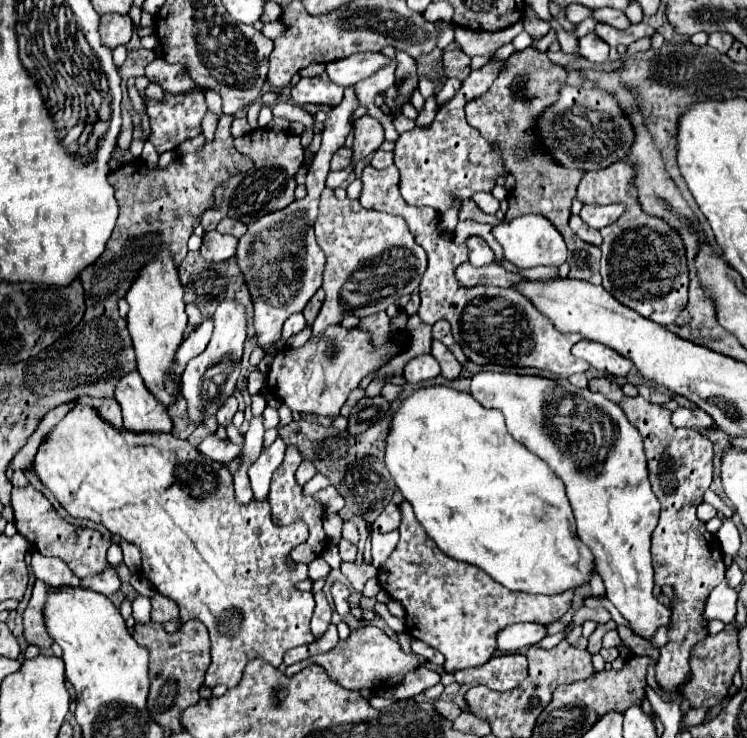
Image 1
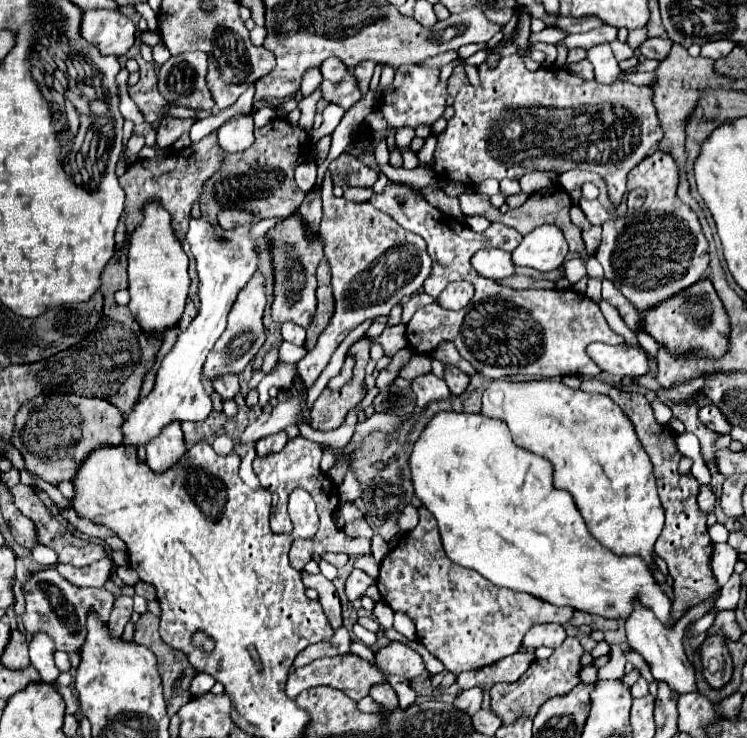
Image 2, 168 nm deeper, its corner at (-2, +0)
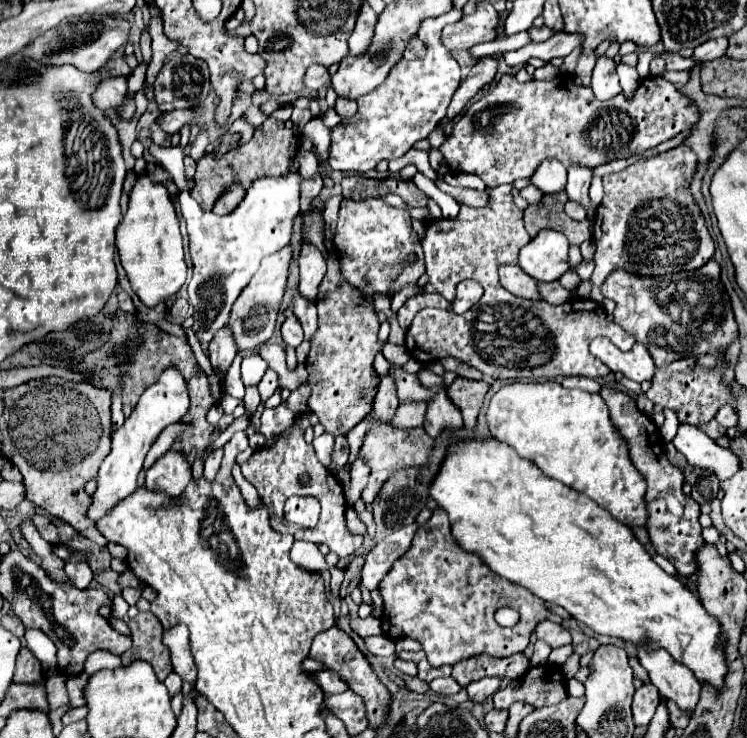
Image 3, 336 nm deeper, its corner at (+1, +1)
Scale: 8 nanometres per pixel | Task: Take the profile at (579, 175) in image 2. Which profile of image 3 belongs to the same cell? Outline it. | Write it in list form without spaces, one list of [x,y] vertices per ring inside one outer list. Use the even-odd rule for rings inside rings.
[[[682,144],[650,160],[640,160],[622,172],[604,176],[604,198],[596,210],[598,218],[594,220],[592,226],[594,244],[596,244],[596,254],[594,254],[596,268],[590,278],[592,284],[590,300],[602,302],[600,286],[606,280],[606,276],[616,268],[626,268],[642,276],[650,274],[664,276],[678,270],[696,270],[714,256],[714,240],[710,238],[706,220],[690,192],[690,182],[696,174],[696,166],[698,166],[698,156],[686,144]]]

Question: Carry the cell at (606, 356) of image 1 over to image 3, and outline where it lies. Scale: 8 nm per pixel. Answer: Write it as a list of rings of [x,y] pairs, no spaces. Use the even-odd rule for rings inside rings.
[[[596,338],[590,342],[590,352],[596,358],[600,358],[612,372],[620,372],[634,382],[644,382],[644,380],[654,378],[656,366],[648,354],[648,350],[640,344],[636,344],[628,352],[622,352],[608,338]]]

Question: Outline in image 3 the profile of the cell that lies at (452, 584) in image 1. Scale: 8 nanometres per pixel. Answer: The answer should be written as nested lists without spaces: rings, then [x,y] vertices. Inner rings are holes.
[[[442,508],[434,510],[432,518],[420,526],[412,548],[404,558],[394,562],[378,590],[384,598],[384,636],[390,640],[404,636],[418,640],[432,666],[454,666],[456,662],[478,654],[512,656],[524,652],[536,624],[550,614],[544,608],[544,602],[530,590],[492,574],[480,558],[464,552],[454,540],[450,518]],[[502,606],[520,612],[522,620],[514,628],[502,628],[494,620],[496,610]]]

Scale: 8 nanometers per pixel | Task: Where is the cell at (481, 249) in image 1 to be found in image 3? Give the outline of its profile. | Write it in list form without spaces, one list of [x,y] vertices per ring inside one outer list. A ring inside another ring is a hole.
[[[504,264],[500,266],[500,282],[502,286],[512,292],[518,298],[528,298],[528,300],[542,300],[540,292],[538,292],[538,284],[536,280],[528,278],[528,274],[520,268],[520,266],[510,266]]]

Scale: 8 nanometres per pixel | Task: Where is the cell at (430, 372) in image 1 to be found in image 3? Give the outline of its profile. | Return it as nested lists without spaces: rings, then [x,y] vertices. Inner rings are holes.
[[[446,390],[438,392],[432,402],[428,402],[428,414],[424,422],[424,430],[432,436],[438,438],[440,432],[444,430],[460,430],[464,426],[460,410],[450,402],[446,396]]]

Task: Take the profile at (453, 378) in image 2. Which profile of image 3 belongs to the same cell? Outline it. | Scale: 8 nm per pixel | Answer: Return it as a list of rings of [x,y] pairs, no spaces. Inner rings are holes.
[[[456,378],[456,382],[452,386],[448,386],[448,390],[446,390],[448,398],[452,398],[456,408],[462,412],[462,418],[464,418],[464,424],[468,430],[476,428],[476,418],[484,404],[484,396],[486,396],[488,388],[490,388],[490,384],[484,380],[476,382],[476,380]]]

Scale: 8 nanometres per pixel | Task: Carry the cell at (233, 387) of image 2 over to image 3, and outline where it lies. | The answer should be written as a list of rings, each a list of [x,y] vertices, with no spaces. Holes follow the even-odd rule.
[[[224,326],[222,330],[216,332],[212,342],[208,344],[208,354],[210,354],[212,366],[218,366],[218,370],[222,374],[226,374],[234,356],[238,354],[236,342],[232,342],[232,330],[228,330],[228,326]]]

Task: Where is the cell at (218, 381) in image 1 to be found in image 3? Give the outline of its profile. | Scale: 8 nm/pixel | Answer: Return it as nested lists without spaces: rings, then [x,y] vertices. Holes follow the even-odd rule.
[[[284,246],[282,250],[264,258],[260,264],[260,270],[252,276],[248,286],[242,290],[242,294],[234,302],[228,324],[234,332],[234,340],[238,344],[238,350],[248,350],[248,352],[256,350],[258,346],[268,342],[268,338],[272,336],[274,326],[276,326],[276,318],[280,312],[282,296],[286,290],[286,282],[288,282],[290,262],[292,262],[292,248],[290,246]]]

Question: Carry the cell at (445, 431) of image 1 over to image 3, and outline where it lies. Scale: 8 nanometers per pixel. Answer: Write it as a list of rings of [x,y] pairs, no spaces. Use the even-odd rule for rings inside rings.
[[[488,438],[488,440],[472,440],[472,442],[454,442],[450,446],[450,452],[438,472],[438,476],[434,478],[432,486],[430,486],[430,496],[448,512],[450,516],[450,522],[452,522],[452,536],[458,540],[458,544],[468,550],[468,552],[474,552],[478,554],[482,560],[488,562],[488,566],[502,578],[510,580],[510,582],[516,582],[524,588],[528,588],[532,594],[536,594],[540,600],[546,600],[546,602],[554,602],[558,606],[562,606],[572,618],[576,618],[578,622],[586,624],[590,630],[594,630],[596,634],[604,634],[604,636],[614,636],[614,638],[622,638],[626,642],[632,642],[636,646],[640,644],[646,644],[650,650],[658,650],[658,648],[664,648],[676,662],[688,666],[694,676],[698,678],[700,684],[710,684],[714,686],[718,692],[720,688],[724,686],[724,678],[728,674],[728,664],[726,664],[726,652],[724,652],[724,636],[722,636],[722,628],[720,628],[720,622],[716,622],[716,618],[712,618],[700,598],[688,590],[680,578],[676,576],[670,576],[666,574],[654,560],[652,556],[648,554],[648,550],[636,540],[636,536],[632,534],[632,530],[628,526],[624,526],[622,522],[614,520],[612,516],[608,516],[608,512],[604,508],[600,508],[596,502],[592,502],[588,496],[584,494],[578,494],[576,490],[572,490],[570,486],[562,484],[562,482],[556,482],[552,478],[548,478],[534,462],[526,460],[526,458],[520,458],[508,444],[504,442],[498,442],[494,438]]]

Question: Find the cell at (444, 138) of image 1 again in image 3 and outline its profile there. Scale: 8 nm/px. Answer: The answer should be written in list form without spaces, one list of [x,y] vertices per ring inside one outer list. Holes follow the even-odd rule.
[[[506,74],[456,120],[452,136],[440,146],[440,152],[444,154],[448,168],[478,174],[488,188],[496,188],[500,184],[512,184],[518,178],[530,178],[546,158],[556,158],[564,166],[578,162],[590,168],[618,158],[630,158],[684,130],[690,130],[698,120],[698,106],[662,76],[642,80],[632,100],[626,100],[622,94],[618,94],[608,102],[600,102],[590,88],[578,86],[570,76],[556,76],[550,82],[532,80],[520,84],[514,76]]]

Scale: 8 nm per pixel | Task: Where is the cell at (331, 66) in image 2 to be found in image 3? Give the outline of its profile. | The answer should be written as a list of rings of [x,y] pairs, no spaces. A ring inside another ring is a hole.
[[[314,64],[314,66],[310,66],[310,68],[306,70],[306,74],[304,74],[304,86],[310,88],[310,90],[320,90],[320,88],[328,82],[328,78],[330,78],[328,70],[326,70],[324,66]]]

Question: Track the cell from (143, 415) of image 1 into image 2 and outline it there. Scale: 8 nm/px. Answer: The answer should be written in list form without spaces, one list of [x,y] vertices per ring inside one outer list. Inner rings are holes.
[[[169,423],[169,427],[163,427],[163,433],[159,433],[155,439],[151,439],[151,443],[147,443],[145,449],[147,449],[147,465],[153,471],[169,469],[187,451],[187,447],[183,443],[181,425]]]

